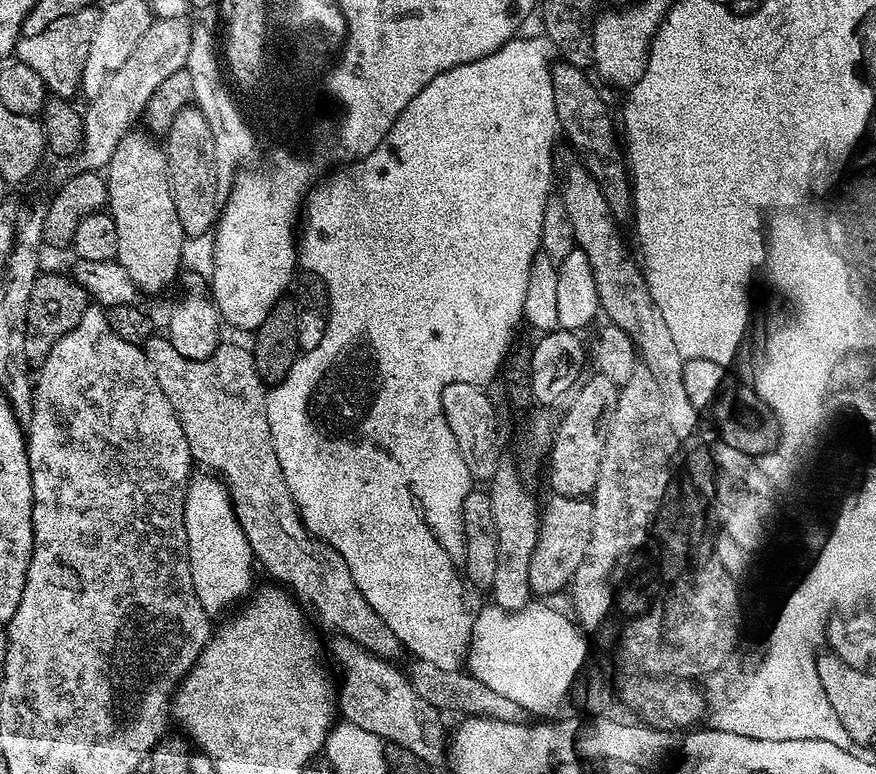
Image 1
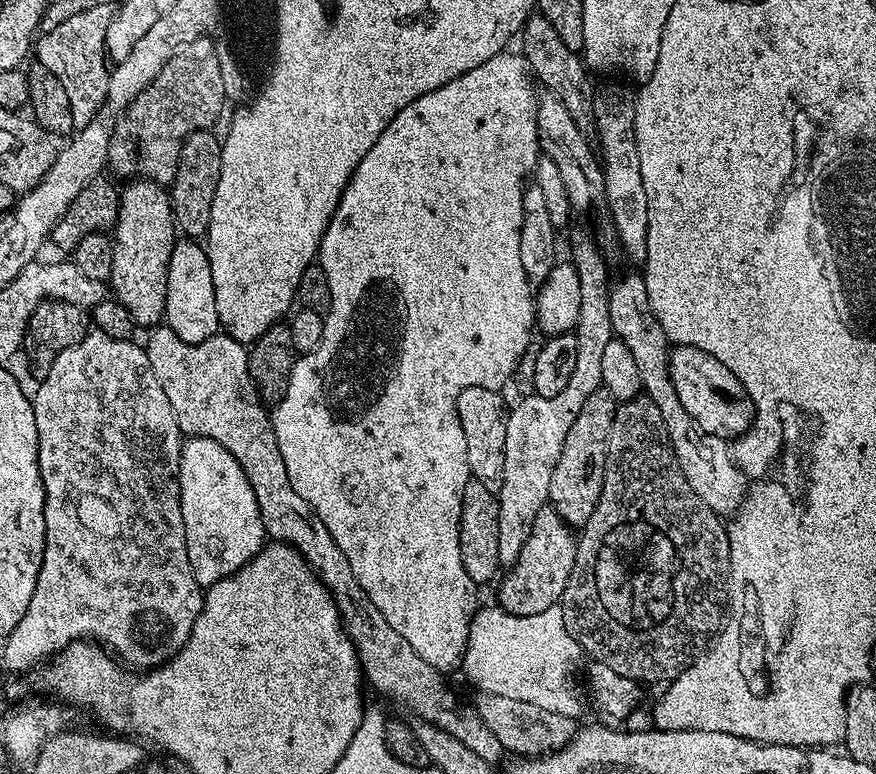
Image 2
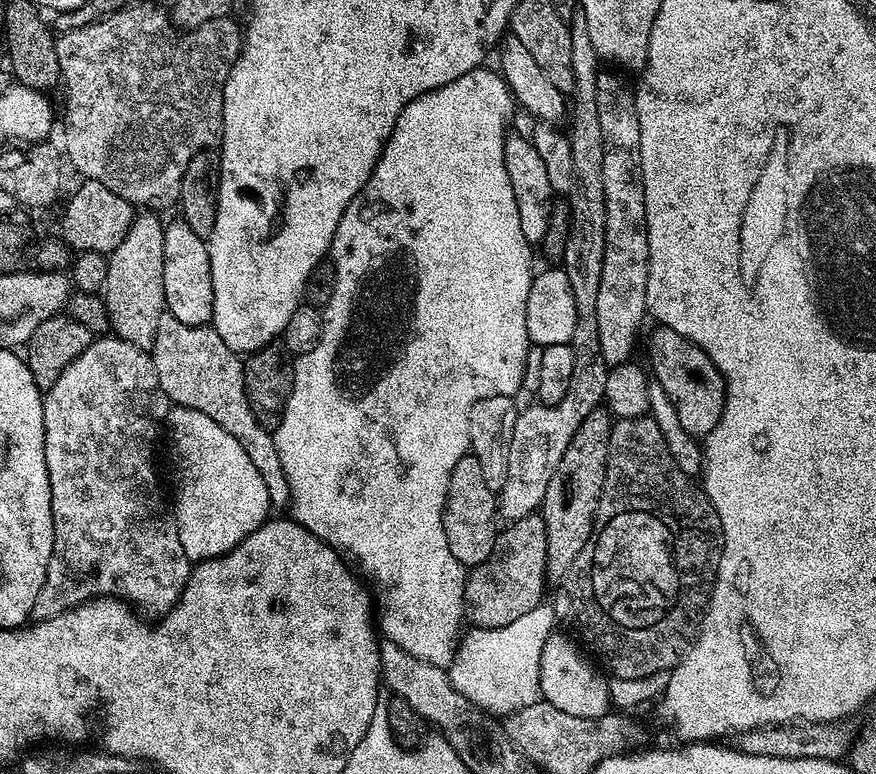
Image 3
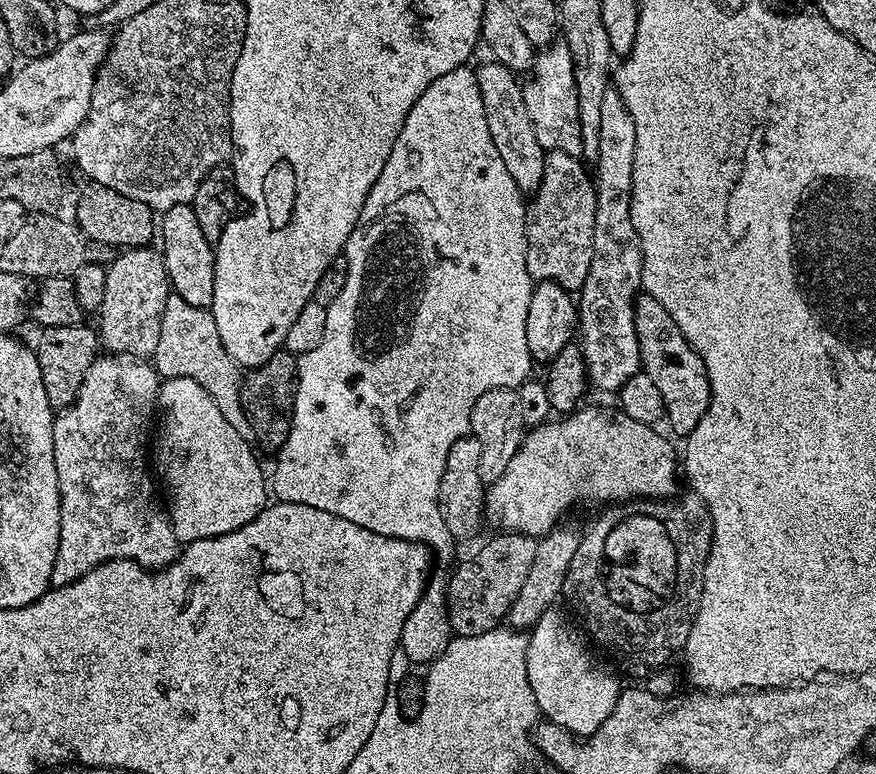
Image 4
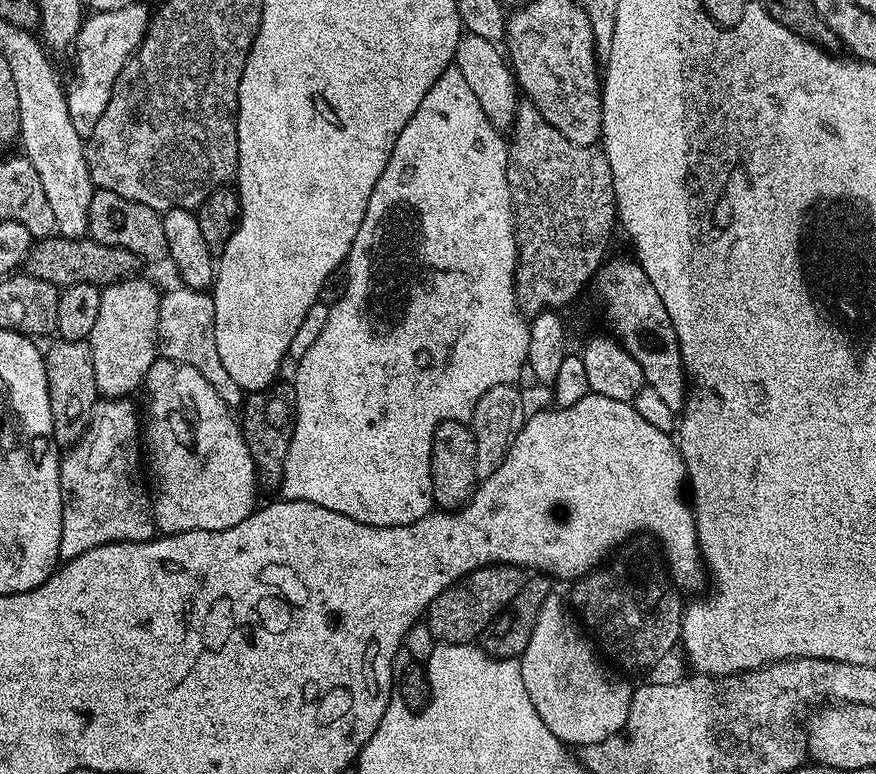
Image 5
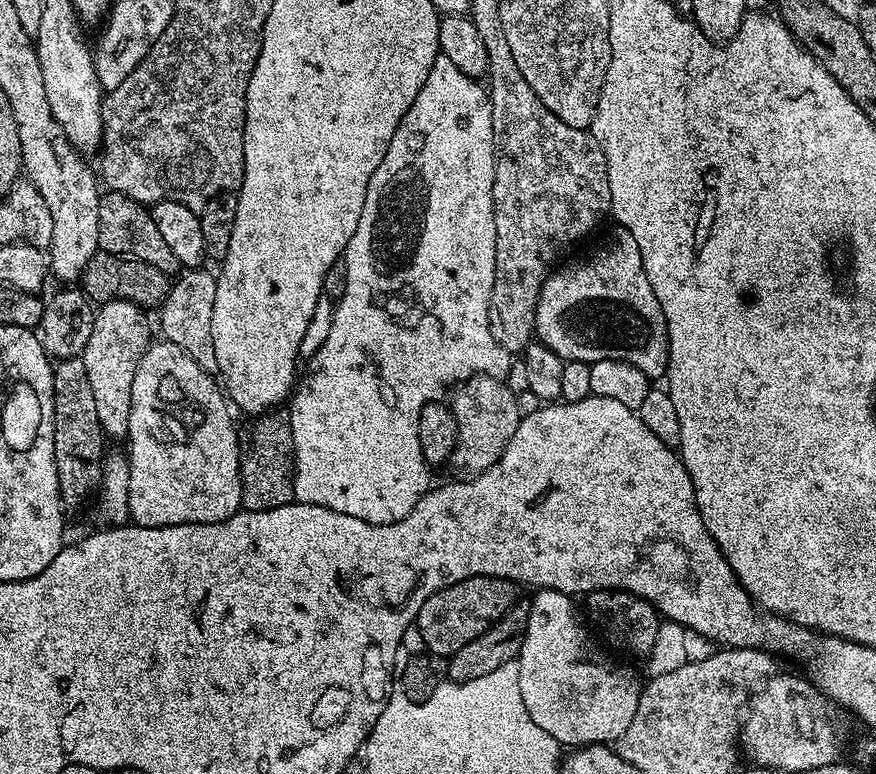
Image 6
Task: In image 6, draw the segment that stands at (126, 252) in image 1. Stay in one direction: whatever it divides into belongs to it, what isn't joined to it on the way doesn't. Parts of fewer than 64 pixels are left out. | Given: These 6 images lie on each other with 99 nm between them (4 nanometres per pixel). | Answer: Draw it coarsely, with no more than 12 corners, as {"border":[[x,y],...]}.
{"border":[[96,308],[82,359],[108,438],[128,435],[145,309]]}

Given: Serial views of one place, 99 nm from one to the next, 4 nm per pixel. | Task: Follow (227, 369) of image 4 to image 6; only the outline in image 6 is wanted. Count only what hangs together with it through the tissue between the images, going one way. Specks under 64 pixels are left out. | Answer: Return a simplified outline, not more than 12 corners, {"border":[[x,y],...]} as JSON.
{"border":[[181,271],[158,309],[163,339],[218,373],[217,273]]}

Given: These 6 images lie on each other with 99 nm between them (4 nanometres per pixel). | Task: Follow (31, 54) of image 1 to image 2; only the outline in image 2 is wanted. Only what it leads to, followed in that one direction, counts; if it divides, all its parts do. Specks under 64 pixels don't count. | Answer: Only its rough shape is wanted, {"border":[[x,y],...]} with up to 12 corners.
{"border":[[113,6],[43,33],[35,59],[62,82],[77,126],[108,96]]}

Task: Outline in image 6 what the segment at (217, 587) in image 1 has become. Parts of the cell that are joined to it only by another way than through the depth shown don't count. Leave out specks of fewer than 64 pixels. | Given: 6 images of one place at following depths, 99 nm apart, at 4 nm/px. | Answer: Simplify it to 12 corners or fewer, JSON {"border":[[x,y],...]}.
{"border":[[182,346],[138,362],[131,523],[242,508],[240,437]]}

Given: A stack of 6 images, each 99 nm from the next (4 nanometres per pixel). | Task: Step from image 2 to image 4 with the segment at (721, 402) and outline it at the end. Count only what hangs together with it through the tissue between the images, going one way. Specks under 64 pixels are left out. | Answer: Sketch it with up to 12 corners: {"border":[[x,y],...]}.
{"border":[[658,298],[635,306],[642,370],[671,435],[712,401],[708,371]]}

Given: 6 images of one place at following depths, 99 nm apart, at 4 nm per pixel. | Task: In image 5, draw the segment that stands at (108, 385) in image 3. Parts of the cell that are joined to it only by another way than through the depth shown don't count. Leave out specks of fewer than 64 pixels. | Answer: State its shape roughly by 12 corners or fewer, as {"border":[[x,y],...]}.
{"border":[[97,399],[60,462],[60,560],[157,535],[142,420]]}

